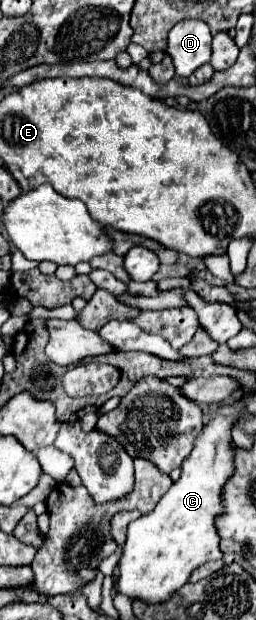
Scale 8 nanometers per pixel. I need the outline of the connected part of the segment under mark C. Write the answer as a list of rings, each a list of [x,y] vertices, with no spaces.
[[[213,417],[195,439],[191,455],[181,465],[181,477],[161,497],[157,507],[141,515],[129,525],[123,555],[119,559],[117,591],[145,603],[163,603],[171,599],[191,577],[191,573],[207,563],[223,559],[219,535],[213,517],[221,513],[221,487],[233,473],[231,427],[237,417]]]

